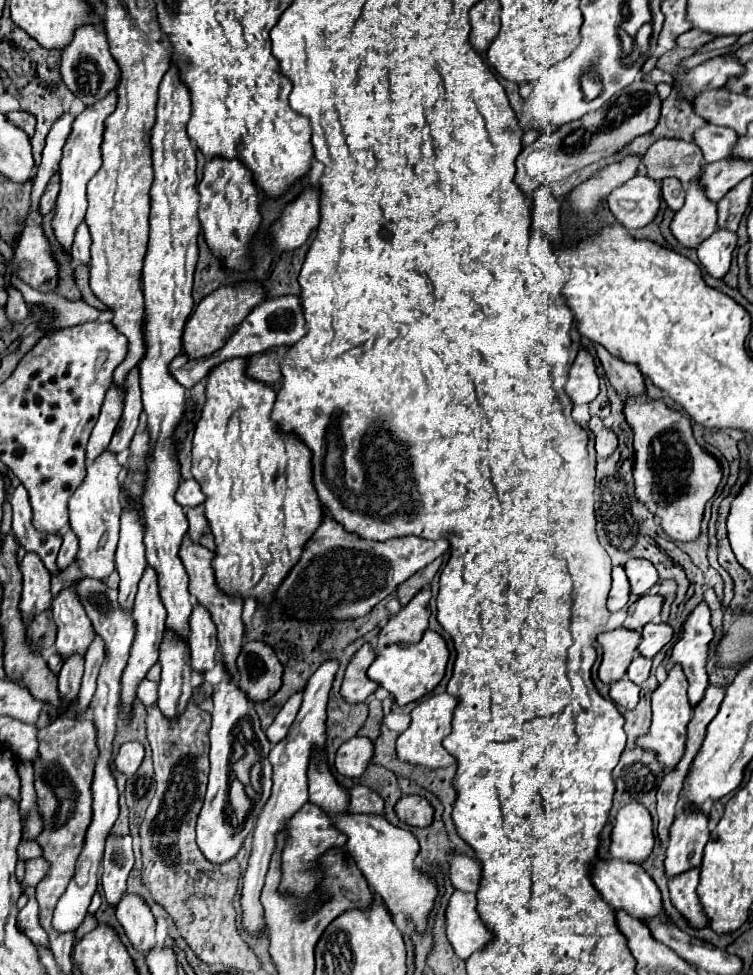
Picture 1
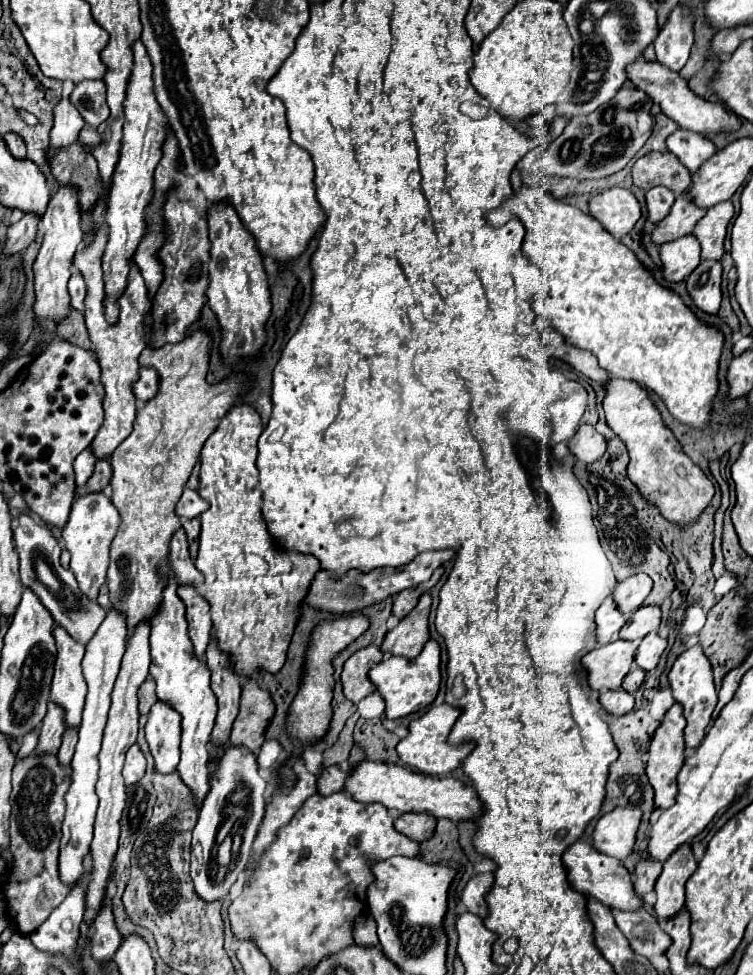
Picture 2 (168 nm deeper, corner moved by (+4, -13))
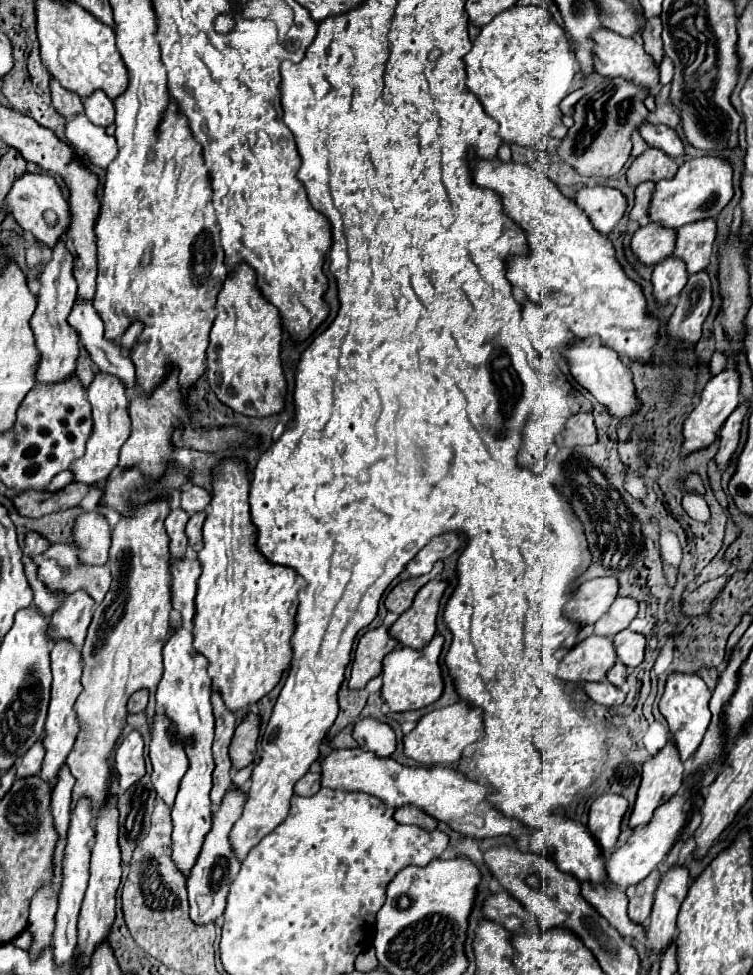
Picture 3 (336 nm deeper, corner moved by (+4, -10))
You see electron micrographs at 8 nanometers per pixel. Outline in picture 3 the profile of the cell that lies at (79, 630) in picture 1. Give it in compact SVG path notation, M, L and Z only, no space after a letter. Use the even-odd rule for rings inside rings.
M59 639L53 649L51 649L51 671L53 671L53 685L51 685L51 703L49 703L49 715L45 723L45 763L41 769L41 777L49 779L55 783L57 769L65 763L67 755L71 753L77 733L79 733L79 719L75 715L75 701L83 691L81 685L81 675L83 675L83 665L81 665L81 651L73 647L69 639Z

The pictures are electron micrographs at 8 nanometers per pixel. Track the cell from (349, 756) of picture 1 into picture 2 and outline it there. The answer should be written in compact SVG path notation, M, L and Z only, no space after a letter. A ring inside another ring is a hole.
M329 766L317 778L317 792L323 796L339 792L339 790L343 790L345 778L347 778L347 774L343 770L339 770L337 766Z

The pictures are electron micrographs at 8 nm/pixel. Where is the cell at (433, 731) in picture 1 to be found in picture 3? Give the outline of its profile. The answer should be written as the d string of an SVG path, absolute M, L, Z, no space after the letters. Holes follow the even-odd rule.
M453 703L431 713L425 713L415 729L403 737L403 751L409 759L415 759L423 765L445 765L461 759L461 753L467 745L479 741L483 737L483 719L481 711L473 711L473 707L465 707L465 703Z

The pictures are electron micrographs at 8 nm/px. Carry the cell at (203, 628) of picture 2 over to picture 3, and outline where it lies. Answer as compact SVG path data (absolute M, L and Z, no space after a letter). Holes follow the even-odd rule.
M187 555L185 559L177 561L171 559L171 589L173 589L173 609L181 613L183 625L193 627L195 619L195 595L197 595L197 581L201 575L201 565L195 555Z

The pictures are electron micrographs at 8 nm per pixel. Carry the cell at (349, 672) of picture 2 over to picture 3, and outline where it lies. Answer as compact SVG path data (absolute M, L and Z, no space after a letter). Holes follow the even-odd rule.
M381 625L373 631L367 631L359 639L359 645L355 651L349 689L363 689L373 677L381 675L381 661L395 647L397 647L397 641L389 637L387 627Z

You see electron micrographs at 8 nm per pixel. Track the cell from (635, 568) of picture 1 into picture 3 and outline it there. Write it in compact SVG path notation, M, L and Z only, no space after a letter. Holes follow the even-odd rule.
M601 577L585 581L577 587L573 599L567 603L563 615L585 625L593 625L601 615L605 615L615 599L619 597L619 579L617 577Z

